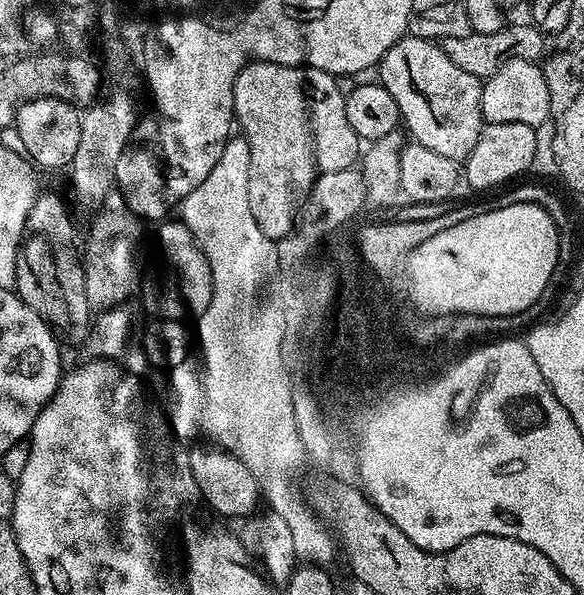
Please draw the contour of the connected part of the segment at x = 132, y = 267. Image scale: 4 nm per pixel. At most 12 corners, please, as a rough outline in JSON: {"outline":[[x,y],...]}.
{"outline":[[117,189],[82,259],[93,310],[137,292],[141,220]]}

